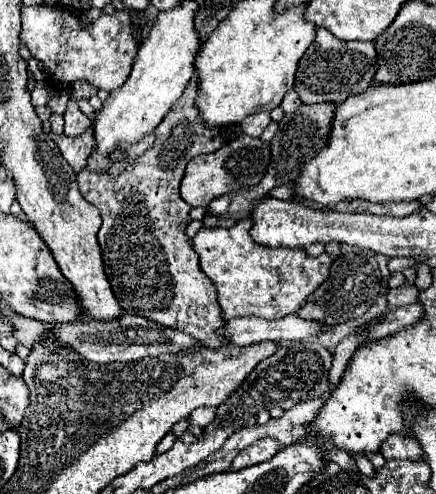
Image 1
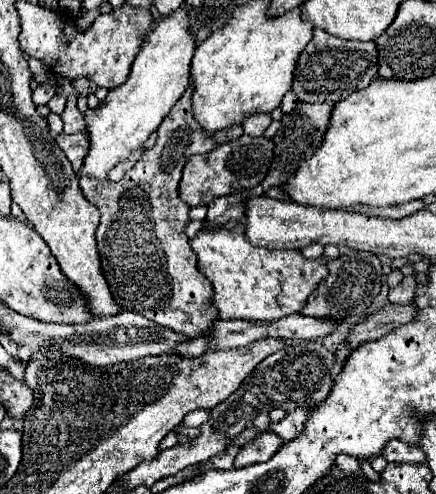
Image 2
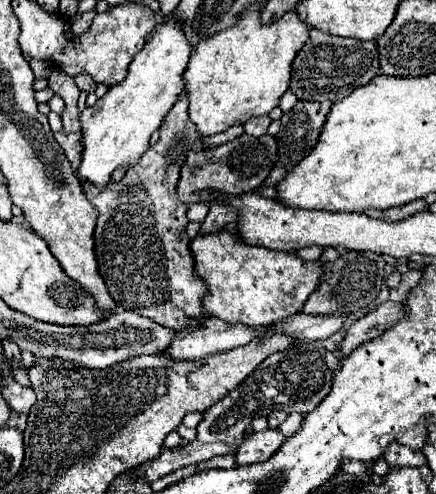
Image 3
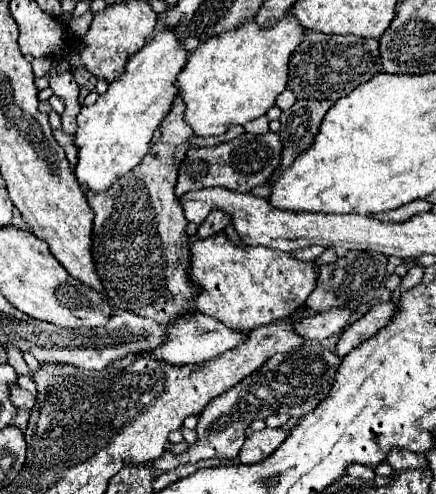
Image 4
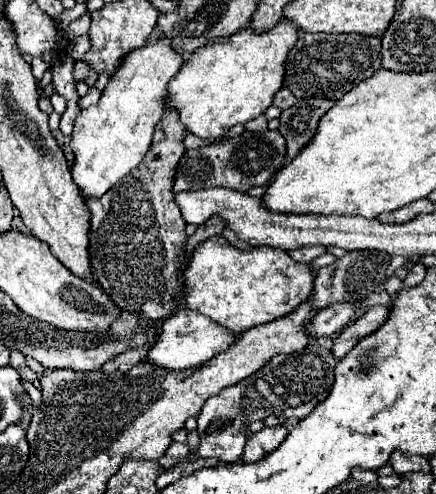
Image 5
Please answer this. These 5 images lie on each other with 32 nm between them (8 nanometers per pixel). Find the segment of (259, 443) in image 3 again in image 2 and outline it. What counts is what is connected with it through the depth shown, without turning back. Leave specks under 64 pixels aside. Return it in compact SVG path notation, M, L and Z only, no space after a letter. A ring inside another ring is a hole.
M264 432L264 434L258 434L256 440L252 440L250 444L246 444L236 460L234 460L234 468L244 468L244 466L252 466L252 464L258 464L258 462L268 462L282 446L282 440L272 434L272 432Z

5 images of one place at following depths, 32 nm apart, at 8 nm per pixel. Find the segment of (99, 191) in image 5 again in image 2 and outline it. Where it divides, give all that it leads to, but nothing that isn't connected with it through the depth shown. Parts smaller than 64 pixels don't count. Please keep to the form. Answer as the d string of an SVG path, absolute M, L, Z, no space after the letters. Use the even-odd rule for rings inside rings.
M188 6L160 16L154 30L148 32L128 80L108 92L100 108L88 110L88 134L90 134L90 152L84 160L82 174L96 176L98 180L108 178L110 168L126 160L132 150L138 150L142 142L160 126L170 108L178 102L184 90L190 84L190 62L196 50L196 40L190 34L190 14Z

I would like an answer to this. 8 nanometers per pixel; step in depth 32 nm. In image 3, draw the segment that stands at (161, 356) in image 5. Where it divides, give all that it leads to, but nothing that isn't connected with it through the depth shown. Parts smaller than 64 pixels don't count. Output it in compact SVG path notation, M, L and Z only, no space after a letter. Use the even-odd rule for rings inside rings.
M208 318L204 326L196 330L176 332L172 348L166 354L176 360L200 360L208 354L218 354L244 346L258 336L260 328L250 328L246 324L228 324L220 318Z

